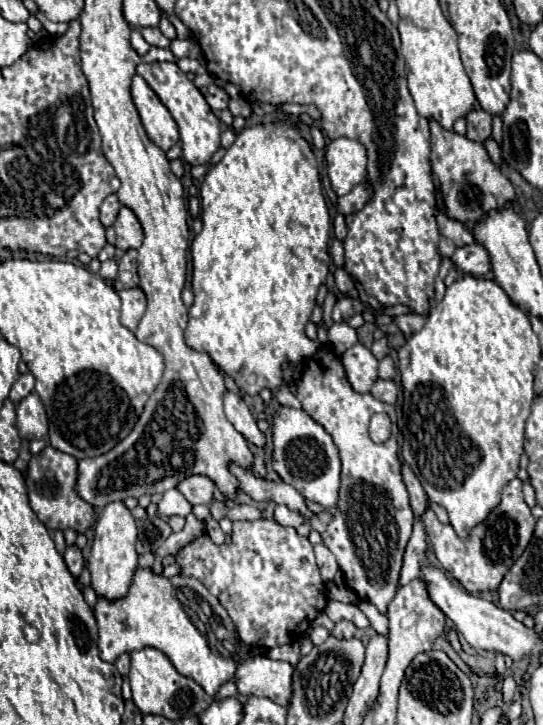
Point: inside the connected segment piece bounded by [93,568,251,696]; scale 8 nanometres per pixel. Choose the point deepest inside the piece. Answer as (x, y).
(178, 616)

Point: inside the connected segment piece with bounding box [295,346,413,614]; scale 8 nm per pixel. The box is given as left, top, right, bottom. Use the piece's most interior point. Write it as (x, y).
(368, 533)

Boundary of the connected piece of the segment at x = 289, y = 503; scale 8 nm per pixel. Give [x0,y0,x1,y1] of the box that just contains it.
[229,462,315,518]

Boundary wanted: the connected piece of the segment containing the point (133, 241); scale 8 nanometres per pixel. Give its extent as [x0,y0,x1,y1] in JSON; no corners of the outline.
[115,208,143,250]

